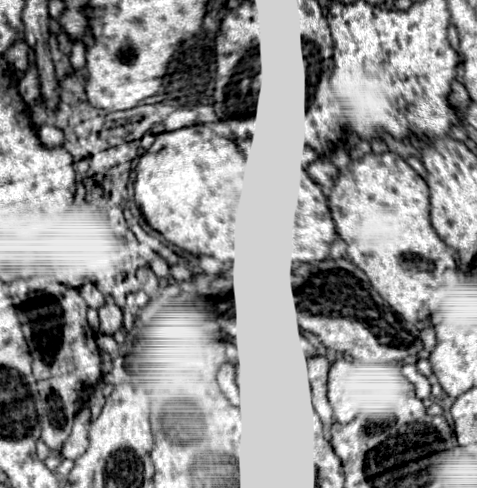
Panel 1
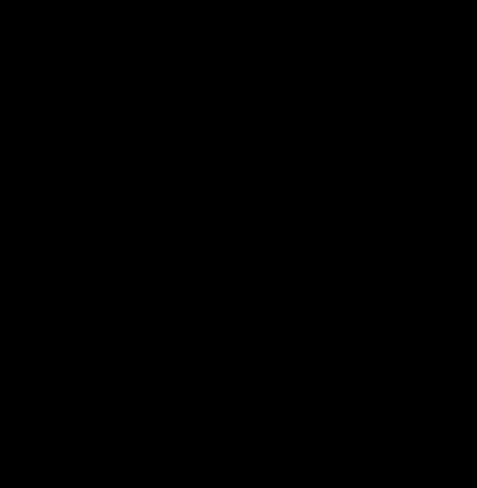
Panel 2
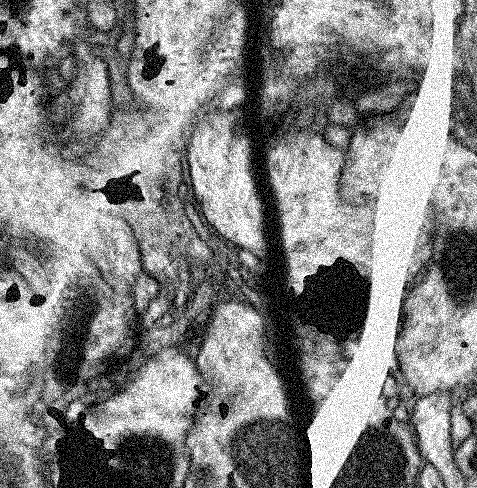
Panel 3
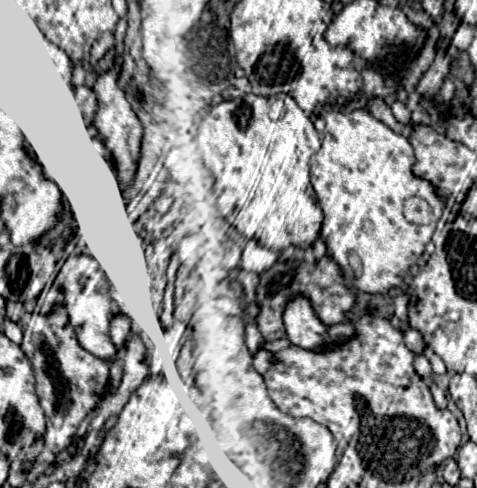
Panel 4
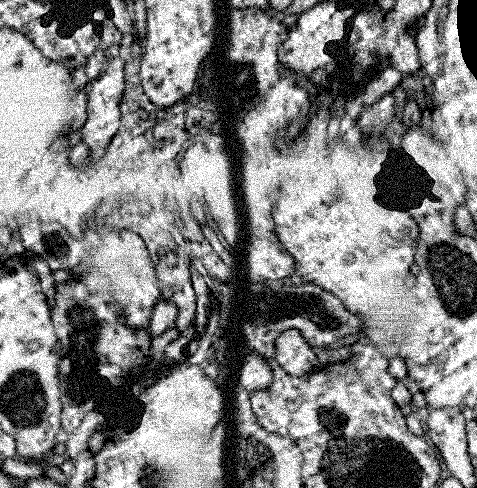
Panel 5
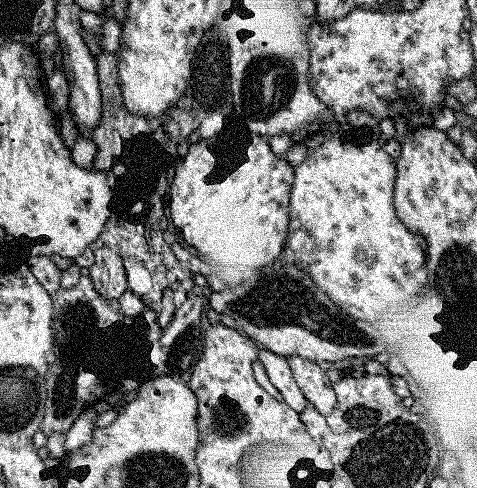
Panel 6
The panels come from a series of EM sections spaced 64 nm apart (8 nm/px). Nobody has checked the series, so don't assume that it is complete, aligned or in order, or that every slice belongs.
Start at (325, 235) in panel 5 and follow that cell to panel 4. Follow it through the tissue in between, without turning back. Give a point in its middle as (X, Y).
(365, 166)

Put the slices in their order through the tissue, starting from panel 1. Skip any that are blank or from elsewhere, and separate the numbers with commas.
1, 6, 3, 5, 4

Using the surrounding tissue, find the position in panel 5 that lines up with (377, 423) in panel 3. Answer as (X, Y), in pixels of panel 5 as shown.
(386, 428)

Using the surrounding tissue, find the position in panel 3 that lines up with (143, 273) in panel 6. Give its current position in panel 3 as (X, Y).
(160, 248)

